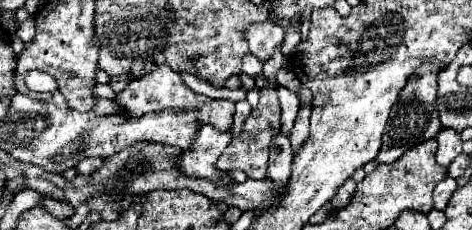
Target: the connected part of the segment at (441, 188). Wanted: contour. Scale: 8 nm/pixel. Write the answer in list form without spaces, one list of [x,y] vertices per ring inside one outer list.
[[[446,176],[446,178],[434,188],[434,206],[436,206],[438,210],[444,210],[454,190],[456,190],[456,180],[450,178],[450,176]]]

